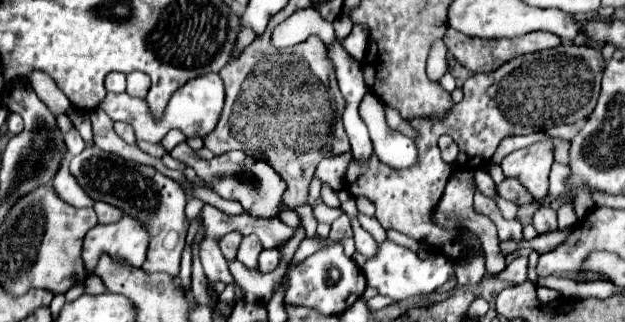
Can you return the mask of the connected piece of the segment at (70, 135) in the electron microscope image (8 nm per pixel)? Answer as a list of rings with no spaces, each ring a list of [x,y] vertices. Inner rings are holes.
[[[73,127],[73,129],[69,129],[69,131],[65,133],[65,145],[67,145],[67,151],[69,151],[71,155],[77,155],[79,151],[83,151],[83,149],[85,149],[83,139],[81,139],[81,135],[77,133],[77,129],[75,129],[75,127]]]

